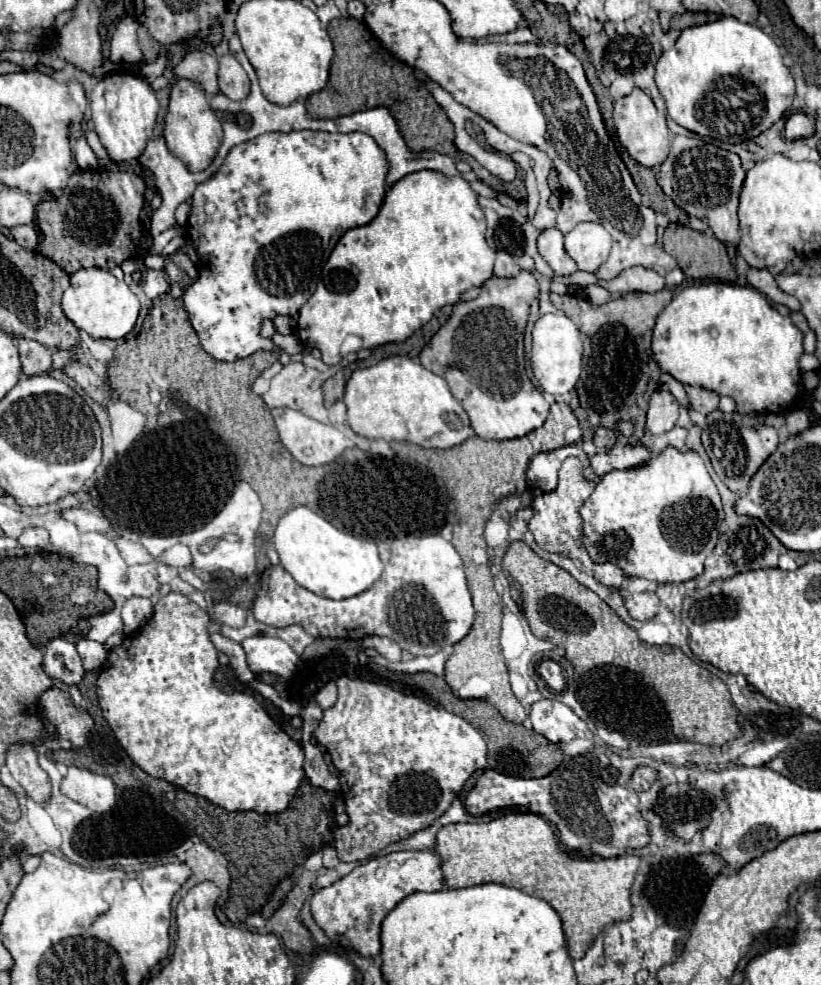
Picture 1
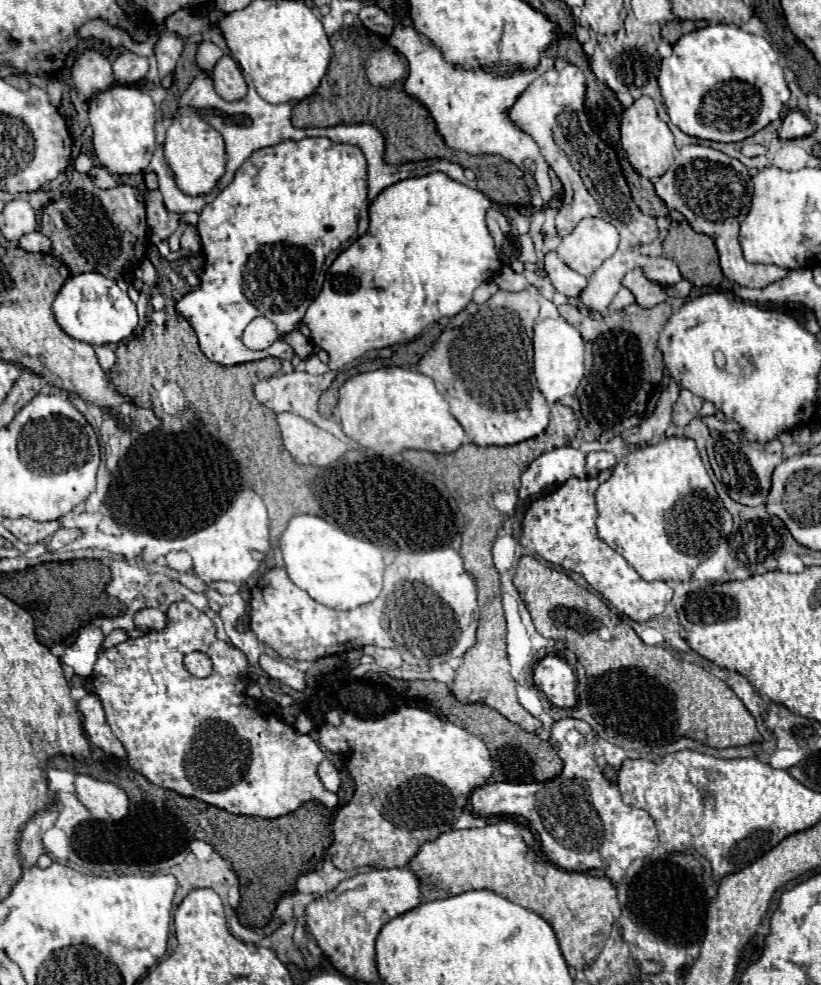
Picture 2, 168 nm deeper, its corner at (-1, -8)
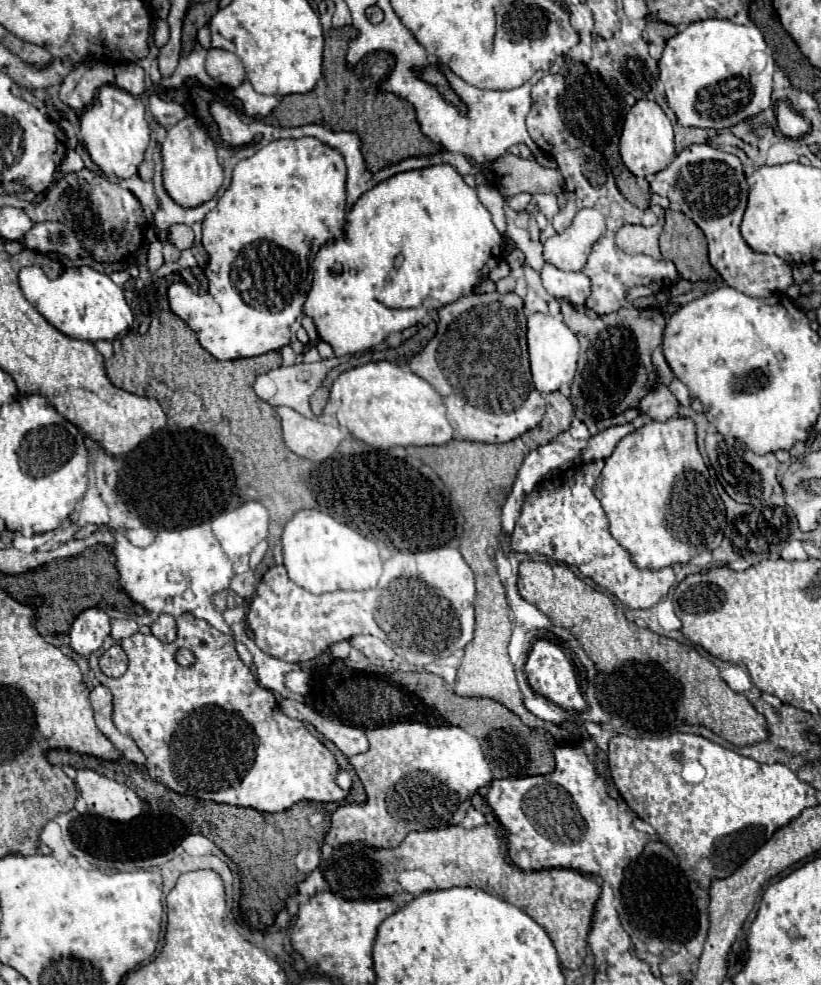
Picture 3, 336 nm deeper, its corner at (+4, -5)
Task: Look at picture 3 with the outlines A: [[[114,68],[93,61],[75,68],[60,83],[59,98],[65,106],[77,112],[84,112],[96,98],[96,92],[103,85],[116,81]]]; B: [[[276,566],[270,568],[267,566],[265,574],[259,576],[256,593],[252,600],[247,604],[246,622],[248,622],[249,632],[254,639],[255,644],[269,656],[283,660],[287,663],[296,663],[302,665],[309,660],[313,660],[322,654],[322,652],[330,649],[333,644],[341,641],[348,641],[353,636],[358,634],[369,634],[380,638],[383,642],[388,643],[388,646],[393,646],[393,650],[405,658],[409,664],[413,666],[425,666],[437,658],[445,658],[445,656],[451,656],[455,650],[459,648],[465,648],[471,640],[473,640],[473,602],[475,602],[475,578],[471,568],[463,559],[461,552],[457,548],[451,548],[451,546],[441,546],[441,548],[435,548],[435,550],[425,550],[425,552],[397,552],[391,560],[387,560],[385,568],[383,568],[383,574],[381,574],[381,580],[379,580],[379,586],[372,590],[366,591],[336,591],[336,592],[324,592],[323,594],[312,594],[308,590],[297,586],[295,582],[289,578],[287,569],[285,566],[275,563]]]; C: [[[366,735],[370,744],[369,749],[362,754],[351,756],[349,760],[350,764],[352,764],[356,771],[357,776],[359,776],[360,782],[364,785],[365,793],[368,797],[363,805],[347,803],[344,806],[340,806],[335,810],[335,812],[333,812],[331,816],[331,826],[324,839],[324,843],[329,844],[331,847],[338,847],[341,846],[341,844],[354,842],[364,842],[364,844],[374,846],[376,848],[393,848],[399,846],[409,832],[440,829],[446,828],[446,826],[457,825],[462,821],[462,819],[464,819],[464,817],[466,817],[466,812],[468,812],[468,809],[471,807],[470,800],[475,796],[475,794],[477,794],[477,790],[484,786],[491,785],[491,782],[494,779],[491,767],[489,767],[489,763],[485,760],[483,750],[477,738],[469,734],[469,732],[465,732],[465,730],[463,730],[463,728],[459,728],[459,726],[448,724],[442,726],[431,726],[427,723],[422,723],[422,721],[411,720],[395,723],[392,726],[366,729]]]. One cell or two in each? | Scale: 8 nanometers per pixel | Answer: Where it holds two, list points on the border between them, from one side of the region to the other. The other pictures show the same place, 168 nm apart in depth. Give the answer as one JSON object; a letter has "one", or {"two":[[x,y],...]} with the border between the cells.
{"A":"one","B":"one","C":"one"}

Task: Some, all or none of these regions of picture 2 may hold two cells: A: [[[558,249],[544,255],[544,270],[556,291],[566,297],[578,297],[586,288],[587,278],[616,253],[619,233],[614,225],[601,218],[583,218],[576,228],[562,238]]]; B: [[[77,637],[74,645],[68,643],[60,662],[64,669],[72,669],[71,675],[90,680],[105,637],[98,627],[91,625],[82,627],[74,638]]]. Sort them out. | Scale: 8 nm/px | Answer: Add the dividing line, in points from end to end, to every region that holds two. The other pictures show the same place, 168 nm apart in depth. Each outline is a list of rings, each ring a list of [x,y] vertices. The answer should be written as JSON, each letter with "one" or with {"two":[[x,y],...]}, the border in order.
{"A":{"two":[[554,251],[572,269],[587,277]]},"B":"one"}

